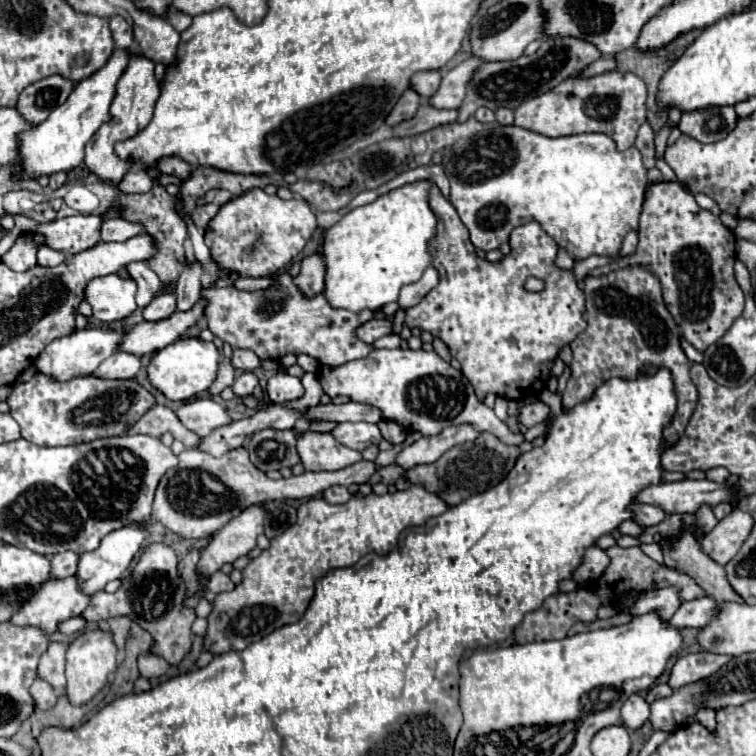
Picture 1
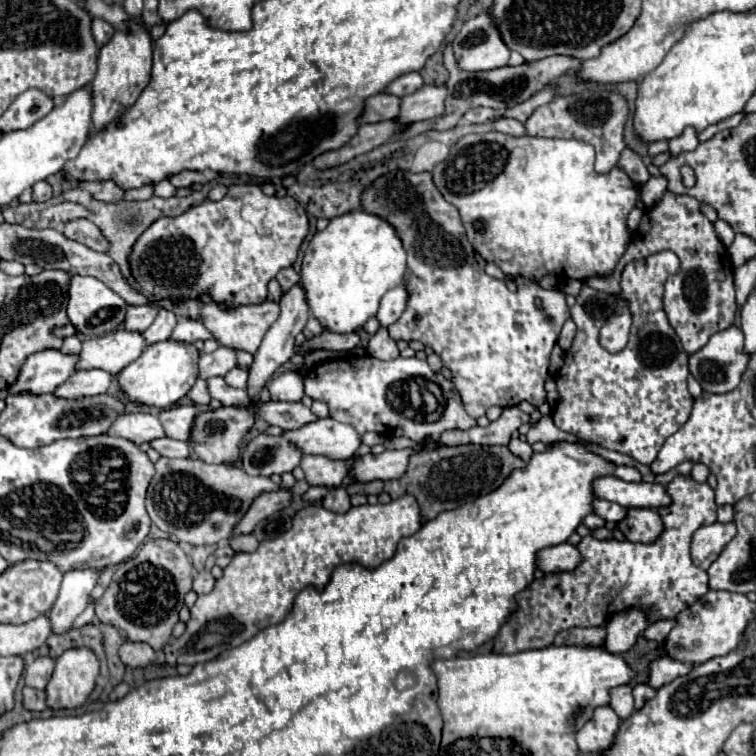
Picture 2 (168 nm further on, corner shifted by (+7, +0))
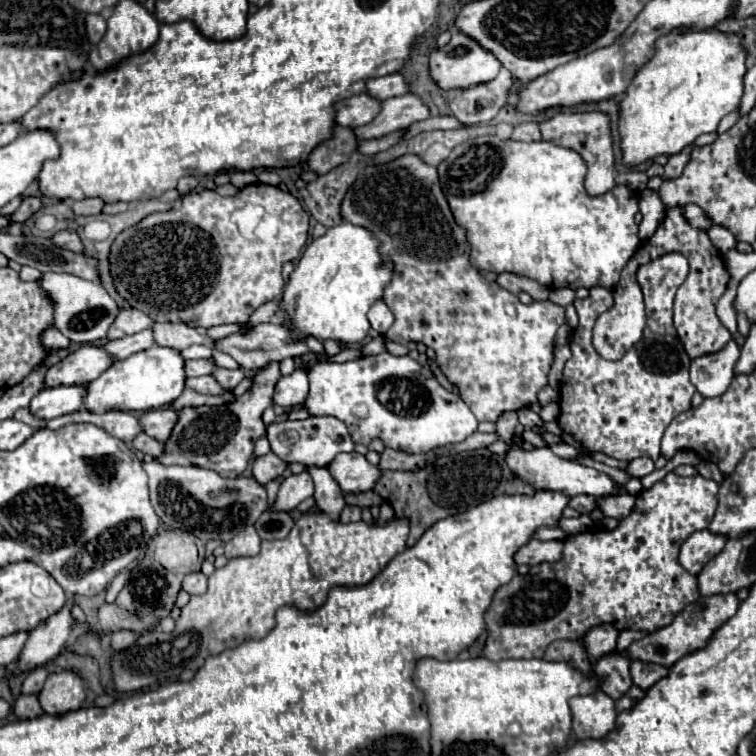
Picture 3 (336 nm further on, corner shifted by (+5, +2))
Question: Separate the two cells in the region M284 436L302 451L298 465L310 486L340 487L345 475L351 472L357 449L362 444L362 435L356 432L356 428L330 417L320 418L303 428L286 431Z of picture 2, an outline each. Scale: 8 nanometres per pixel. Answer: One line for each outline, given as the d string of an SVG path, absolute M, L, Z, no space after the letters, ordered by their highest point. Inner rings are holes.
M330 417L286 431L284 436L299 447L302 455L322 455L331 459L355 457L362 444L362 435L356 428Z
M302 455L299 467L310 486L340 487L345 475L351 472L354 457L331 459L322 455Z

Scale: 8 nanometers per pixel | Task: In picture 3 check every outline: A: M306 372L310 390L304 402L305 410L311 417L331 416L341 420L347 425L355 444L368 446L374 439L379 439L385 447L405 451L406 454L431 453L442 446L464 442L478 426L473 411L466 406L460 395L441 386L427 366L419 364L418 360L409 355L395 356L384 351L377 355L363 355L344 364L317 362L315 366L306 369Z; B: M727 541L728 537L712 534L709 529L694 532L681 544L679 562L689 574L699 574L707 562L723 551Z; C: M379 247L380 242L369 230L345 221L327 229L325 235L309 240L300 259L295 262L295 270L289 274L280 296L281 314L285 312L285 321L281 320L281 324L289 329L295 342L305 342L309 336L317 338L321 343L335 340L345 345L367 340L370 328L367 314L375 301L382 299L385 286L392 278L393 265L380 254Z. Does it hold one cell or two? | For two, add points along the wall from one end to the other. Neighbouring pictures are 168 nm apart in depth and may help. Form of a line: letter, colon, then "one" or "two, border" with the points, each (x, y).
A: one
B: one
C: one

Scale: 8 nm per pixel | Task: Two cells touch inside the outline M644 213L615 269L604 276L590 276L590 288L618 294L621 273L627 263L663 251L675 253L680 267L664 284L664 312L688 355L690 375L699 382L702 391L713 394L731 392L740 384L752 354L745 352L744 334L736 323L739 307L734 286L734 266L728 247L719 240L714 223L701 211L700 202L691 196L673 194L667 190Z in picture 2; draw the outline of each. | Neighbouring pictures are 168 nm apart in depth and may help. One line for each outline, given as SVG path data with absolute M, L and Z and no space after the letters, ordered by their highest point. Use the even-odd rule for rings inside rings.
M667 190L661 199L646 208L634 234L630 235L627 251L609 274L590 276L593 289L618 294L620 278L627 263L646 259L659 252L670 251L679 259L678 272L664 284L662 302L671 328L677 333L687 355L695 354L716 332L736 324L739 307L734 286L734 266L728 247L719 240L714 223L700 209L700 202L686 195Z
M736 323L723 331L716 332L703 348L695 354L688 355L688 368L690 375L693 375L699 382L702 391L724 394L731 392L740 384L751 356L752 354L745 352L744 334L739 324Z

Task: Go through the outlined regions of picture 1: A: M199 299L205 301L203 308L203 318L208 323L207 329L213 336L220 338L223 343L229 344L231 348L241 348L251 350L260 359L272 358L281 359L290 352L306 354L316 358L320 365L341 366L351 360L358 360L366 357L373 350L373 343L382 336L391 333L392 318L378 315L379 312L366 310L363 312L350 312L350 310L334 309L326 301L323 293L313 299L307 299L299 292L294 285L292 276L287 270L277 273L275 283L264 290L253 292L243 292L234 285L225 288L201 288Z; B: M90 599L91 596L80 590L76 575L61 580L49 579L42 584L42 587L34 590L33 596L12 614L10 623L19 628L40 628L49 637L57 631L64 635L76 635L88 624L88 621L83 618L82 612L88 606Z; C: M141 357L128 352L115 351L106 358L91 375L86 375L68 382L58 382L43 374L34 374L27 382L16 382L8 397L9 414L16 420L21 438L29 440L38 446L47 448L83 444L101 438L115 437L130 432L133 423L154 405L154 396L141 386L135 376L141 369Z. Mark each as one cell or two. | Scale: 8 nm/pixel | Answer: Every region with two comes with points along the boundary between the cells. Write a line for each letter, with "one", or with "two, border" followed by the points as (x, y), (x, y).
A: two, border (378, 315), (364, 321), (353, 332), (362, 341), (370, 344)
B: two, border (81, 615), (64, 620), (57, 627), (59, 630)
C: two, border (91, 375), (96, 378), (105, 379), (128, 379), (130, 377), (133, 379)

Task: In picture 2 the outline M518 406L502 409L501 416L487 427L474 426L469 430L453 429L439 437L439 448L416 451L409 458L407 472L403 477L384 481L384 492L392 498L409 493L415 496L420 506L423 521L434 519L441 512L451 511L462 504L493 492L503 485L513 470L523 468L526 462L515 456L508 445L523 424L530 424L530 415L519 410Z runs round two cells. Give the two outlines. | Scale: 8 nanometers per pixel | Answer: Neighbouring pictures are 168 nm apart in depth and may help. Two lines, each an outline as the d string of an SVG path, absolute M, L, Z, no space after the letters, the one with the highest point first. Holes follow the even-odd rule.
M515 405L502 409L501 416L491 421L487 427L478 425L469 430L445 431L439 437L438 443L449 446L466 443L508 446L517 429L523 424L530 424L530 415L517 407Z
M466 443L460 446L440 445L435 450L421 448L409 458L407 472L403 473L403 477L384 481L384 492L392 499L405 493L415 496L420 506L420 515L424 522L428 522L441 512L454 510L493 492L503 485L513 470L525 466L526 462L515 456L508 446Z

